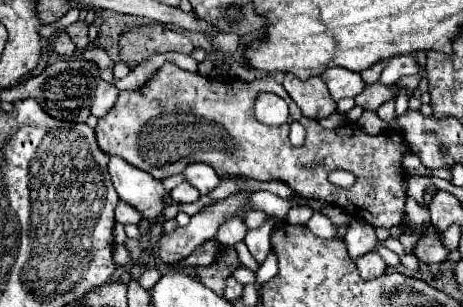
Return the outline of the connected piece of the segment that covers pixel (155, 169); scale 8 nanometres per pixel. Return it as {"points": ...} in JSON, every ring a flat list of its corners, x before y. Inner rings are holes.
{"points":[[166,63,160,67,146,85,132,89,132,91,120,91,118,101,114,107,98,121,96,127,96,139,100,149,106,155,120,155,124,161,132,163,134,167,148,171,156,179,166,179,170,175,182,173,192,163,206,163,214,167,214,171,226,179,226,177,246,177,246,179,258,179,258,181,284,181,290,185,294,193,300,197,314,197,324,199,332,205,342,207,348,215,360,217,368,221,374,227,396,227,402,223,404,217,404,201,406,201,406,181,402,167,402,157,410,153,408,143,404,141,404,135,400,131,386,129,378,135,368,135,364,129,360,129,356,123,344,125,338,129,324,129,316,119,306,119,296,103,288,97,286,89,276,83,270,75,254,79,250,83,238,81,238,79,224,79,216,81,210,77,202,77,198,73,184,71,172,63],[260,91,270,91,280,95,288,107,290,117,280,127,270,127,260,123,254,117,254,101],[292,121,300,121,306,129,306,141,302,147,294,147,288,139,288,129],[330,171,350,171,358,179,350,189,342,189,328,181]]}

